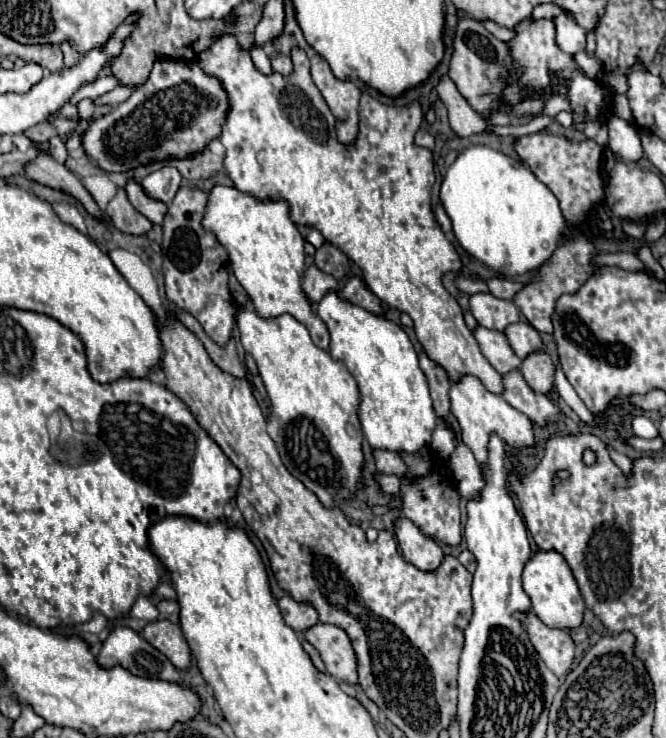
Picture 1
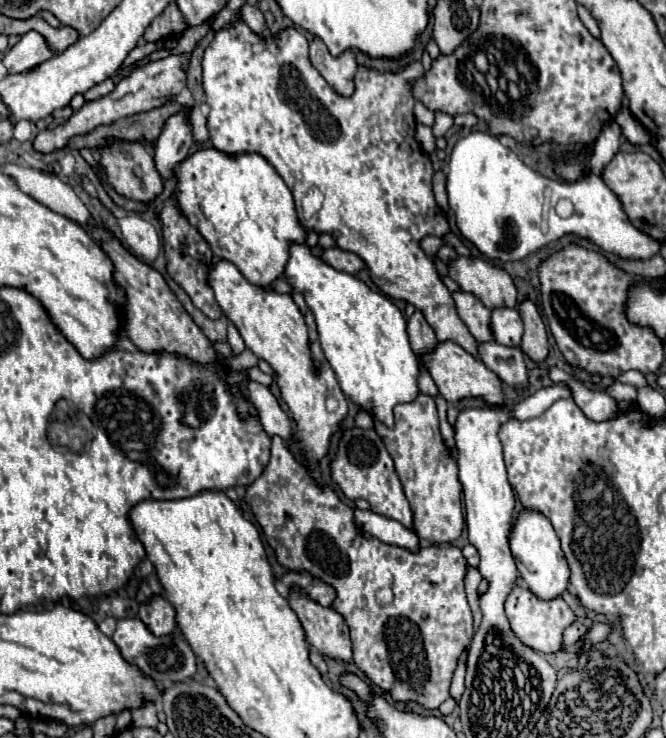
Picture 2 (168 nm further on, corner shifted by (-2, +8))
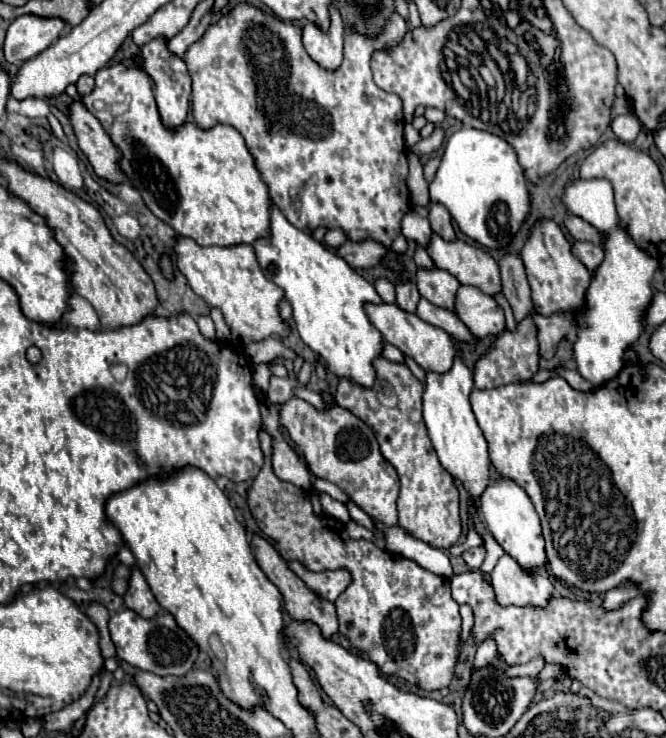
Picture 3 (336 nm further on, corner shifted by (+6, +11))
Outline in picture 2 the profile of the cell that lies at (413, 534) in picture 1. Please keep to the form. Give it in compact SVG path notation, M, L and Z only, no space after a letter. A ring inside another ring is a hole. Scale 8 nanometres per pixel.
M356 426L356 428L342 432L336 456L330 462L330 476L340 486L340 490L344 492L346 498L350 498L350 500L364 498L364 500L368 500L372 512L394 518L394 520L402 522L406 528L412 528L412 510L404 496L394 462L386 450L382 438L376 434L374 428L362 430Z

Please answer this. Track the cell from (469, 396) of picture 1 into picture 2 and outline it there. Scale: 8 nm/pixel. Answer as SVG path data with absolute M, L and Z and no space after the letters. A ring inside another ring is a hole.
M452 340L436 342L434 350L418 356L418 362L422 368L426 368L430 372L438 390L450 404L456 404L458 400L470 398L470 396L482 396L488 404L496 404L496 406L504 404L504 392L500 388L500 378L490 368L486 368L486 364L482 360L468 354L460 344L456 344Z

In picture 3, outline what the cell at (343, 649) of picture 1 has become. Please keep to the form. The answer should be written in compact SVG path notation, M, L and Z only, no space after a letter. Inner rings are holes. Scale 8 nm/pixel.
M254 537L254 545L256 545L256 561L260 565L260 569L266 573L266 577L280 589L282 597L284 597L284 609L286 613L290 615L290 619L294 621L310 621L314 625L320 627L320 633L324 639L332 639L332 635L338 633L338 619L336 619L336 609L334 609L334 603L330 601L324 601L322 597L318 597L316 593L312 593L304 581L300 581L286 565L286 561L278 555L278 551L262 537Z

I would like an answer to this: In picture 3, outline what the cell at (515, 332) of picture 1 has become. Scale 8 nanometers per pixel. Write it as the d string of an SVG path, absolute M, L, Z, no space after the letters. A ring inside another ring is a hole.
M462 285L456 297L456 315L476 337L500 335L506 329L504 311L494 297L476 287Z

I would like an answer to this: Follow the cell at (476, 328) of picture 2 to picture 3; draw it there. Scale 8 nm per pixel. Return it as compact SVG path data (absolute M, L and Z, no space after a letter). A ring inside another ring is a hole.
M418 269L416 285L424 299L428 299L430 303L434 303L446 311L456 313L456 291L458 291L460 283L448 271Z

